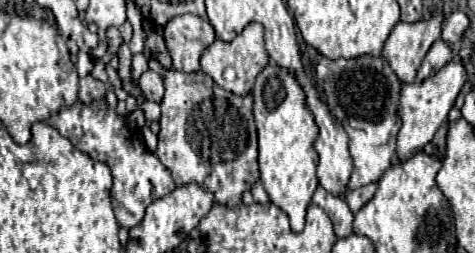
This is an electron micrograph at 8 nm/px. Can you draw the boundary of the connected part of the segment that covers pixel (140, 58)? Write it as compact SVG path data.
M133 54L133 58L131 58L131 78L137 80L147 68L149 68L147 58L143 54Z

